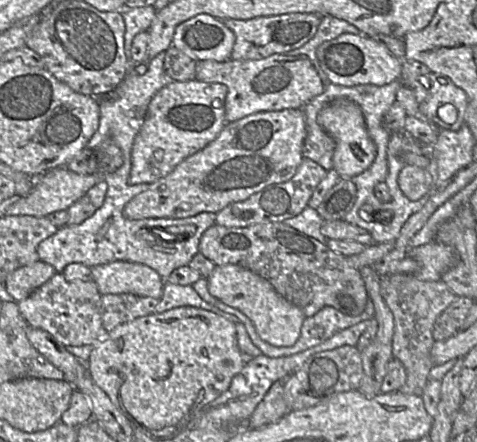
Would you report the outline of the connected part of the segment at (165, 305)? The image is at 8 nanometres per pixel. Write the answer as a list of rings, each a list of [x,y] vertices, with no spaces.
[[[164,280],[163,295],[154,313],[162,313],[183,306],[201,308],[222,315],[222,311],[216,306],[204,301],[193,289],[192,285],[181,286]]]

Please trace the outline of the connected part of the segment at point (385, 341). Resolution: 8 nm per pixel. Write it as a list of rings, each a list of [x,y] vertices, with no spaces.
[[[363,266],[359,271],[369,300],[373,302],[374,319],[378,322],[378,331],[375,340],[362,351],[363,377],[358,390],[367,397],[374,397],[381,393],[387,365],[393,359],[394,317],[380,294],[380,285],[377,285],[373,270]]]

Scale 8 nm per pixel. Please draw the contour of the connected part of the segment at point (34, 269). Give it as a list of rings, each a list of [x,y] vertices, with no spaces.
[[[42,261],[34,262],[13,271],[4,281],[4,286],[17,303],[45,284],[57,272]]]

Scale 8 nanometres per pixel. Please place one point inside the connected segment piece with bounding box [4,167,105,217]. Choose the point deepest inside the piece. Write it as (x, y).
(56, 190)

